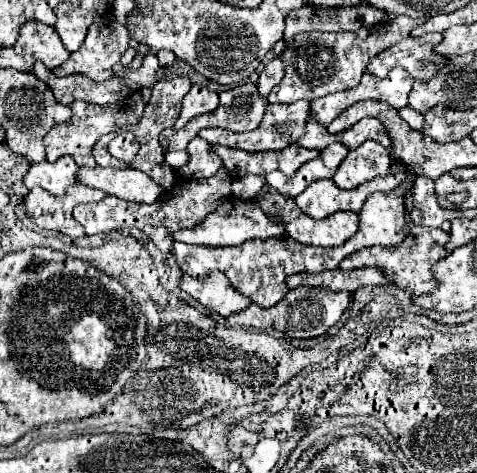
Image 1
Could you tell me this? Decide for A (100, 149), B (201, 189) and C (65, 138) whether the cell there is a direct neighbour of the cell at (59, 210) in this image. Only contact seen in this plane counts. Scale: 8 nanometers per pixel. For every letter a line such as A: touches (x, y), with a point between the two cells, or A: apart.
A: apart
B: touches (85, 202)
C: apart

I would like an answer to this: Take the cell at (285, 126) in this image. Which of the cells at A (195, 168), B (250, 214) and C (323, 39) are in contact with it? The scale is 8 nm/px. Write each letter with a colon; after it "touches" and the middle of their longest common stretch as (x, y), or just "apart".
A: touches (203, 138)
B: apart
C: touches (289, 103)

